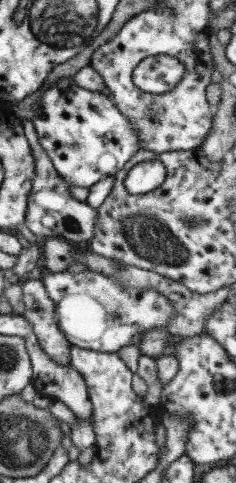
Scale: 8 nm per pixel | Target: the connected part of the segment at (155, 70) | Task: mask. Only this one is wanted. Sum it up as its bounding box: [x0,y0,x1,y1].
[132,54,186,96]

